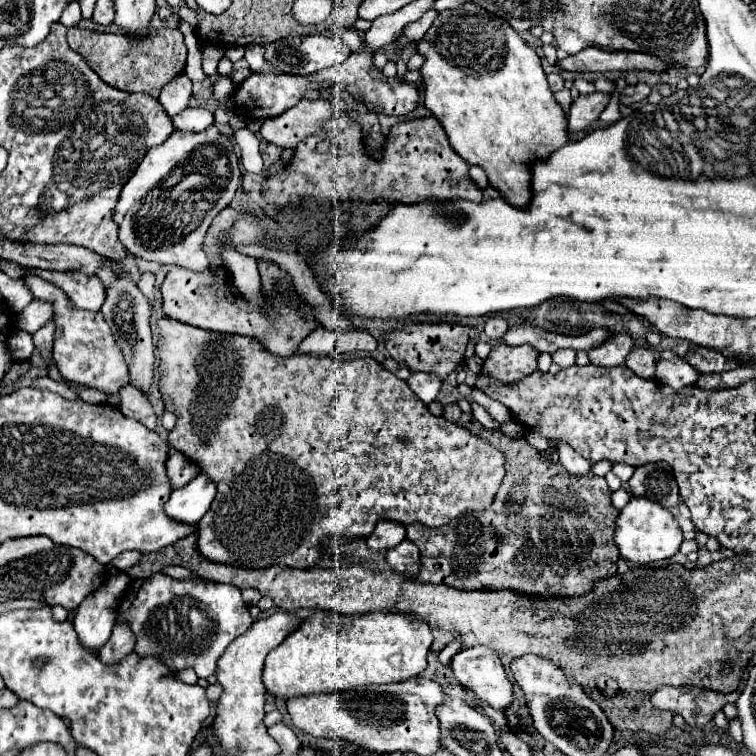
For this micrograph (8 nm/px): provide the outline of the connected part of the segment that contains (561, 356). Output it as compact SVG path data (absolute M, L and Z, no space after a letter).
M571 348L557 350L557 352L553 354L553 362L555 362L555 364L559 364L561 368L569 368L569 366L573 366L573 364L575 364L575 354L577 354L577 352L573 352Z

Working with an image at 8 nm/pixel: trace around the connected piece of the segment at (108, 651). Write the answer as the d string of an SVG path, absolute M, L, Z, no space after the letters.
M119 622L113 628L113 634L105 648L99 650L99 658L103 664L117 664L135 648L135 634L129 630L127 622Z

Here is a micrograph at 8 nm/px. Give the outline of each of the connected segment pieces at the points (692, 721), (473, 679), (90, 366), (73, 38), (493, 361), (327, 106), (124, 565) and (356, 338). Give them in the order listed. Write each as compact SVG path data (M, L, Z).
M661 688L651 694L651 702L659 710L671 710L681 714L689 726L705 726L727 704L735 702L739 692L719 694L711 690L681 690Z
M475 646L455 654L451 670L461 686L473 690L491 708L505 710L513 702L513 684L497 652L489 650L489 646Z
M25 276L25 282L35 294L35 298L51 302L55 308L57 330L53 358L57 360L57 368L59 372L63 372L63 378L101 390L103 394L119 394L125 384L133 384L129 378L127 362L121 356L121 348L113 340L113 332L101 312L85 312L71 308L69 298L61 289L37 276Z
M75 26L67 30L67 42L109 86L123 92L145 92L151 98L159 98L163 86L183 72L187 60L185 38L177 28L159 28L139 40L131 40L125 34L93 32Z
M493 344L491 354L483 362L483 368L479 374L509 386L537 370L537 356L539 352L533 350L533 346L513 348L507 344Z
M301 100L297 106L289 108L287 112L267 118L261 128L261 136L279 148L295 148L301 138L319 130L331 116L339 112L333 108L329 100Z
M129 550L129 552L121 552L117 558L113 558L113 562L109 562L109 566L125 572L129 566L137 564L141 558L141 552L135 552L135 550Z
M339 332L339 344L337 352L353 352L353 350L365 350L371 352L377 348L377 340L367 332Z

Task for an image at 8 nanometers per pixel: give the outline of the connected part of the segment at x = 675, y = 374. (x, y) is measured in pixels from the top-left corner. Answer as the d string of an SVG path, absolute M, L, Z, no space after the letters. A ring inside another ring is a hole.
M675 356L671 360L659 360L657 362L657 382L667 384L675 390L681 390L685 386L695 384L695 380L699 378L699 372L693 370L691 364L687 364L683 358Z

